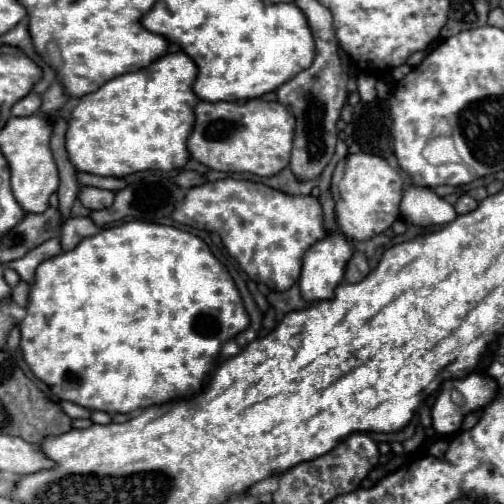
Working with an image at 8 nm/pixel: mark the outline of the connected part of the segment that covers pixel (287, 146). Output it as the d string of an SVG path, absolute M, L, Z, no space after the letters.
M249 99L243 105L227 101L199 101L195 105L195 117L197 121L193 133L187 139L187 149L191 157L209 169L273 177L289 165L295 117L283 103L265 99Z

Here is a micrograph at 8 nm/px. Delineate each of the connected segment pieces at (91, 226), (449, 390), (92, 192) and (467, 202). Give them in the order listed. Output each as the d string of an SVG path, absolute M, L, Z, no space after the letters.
M71 217L61 225L61 249L63 251L73 251L79 241L83 241L85 237L97 235L101 231L101 227L97 227L89 217Z
M473 371L473 375L467 375L465 379L449 379L449 383L443 383L443 391L437 397L433 411L431 411L435 433L437 435L451 435L451 433L459 431L463 415L483 407L485 403L489 403L489 399L493 399L493 379L485 379L485 373Z
M83 187L79 193L79 201L83 203L83 207L87 209L107 209L113 205L115 193L107 191L107 189L97 189L97 187Z
M461 195L459 201L455 203L455 211L457 211L457 213L469 213L469 211L473 211L475 207L477 207L477 201L475 201L473 197L469 197L469 195Z

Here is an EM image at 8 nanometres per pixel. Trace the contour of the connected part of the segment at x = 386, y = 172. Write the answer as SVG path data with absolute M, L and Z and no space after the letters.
M369 153L347 155L333 171L331 193L335 201L335 221L341 231L353 241L367 241L393 225L399 217L399 201L403 191L403 179L389 163Z

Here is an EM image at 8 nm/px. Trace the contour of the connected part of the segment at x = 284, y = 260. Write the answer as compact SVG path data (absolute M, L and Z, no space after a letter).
M231 177L191 187L187 195L175 203L173 219L193 229L219 233L223 245L239 261L241 269L253 281L265 283L273 291L285 291L299 279L305 251L327 235L321 205L311 195L291 197L263 183L235 181Z

